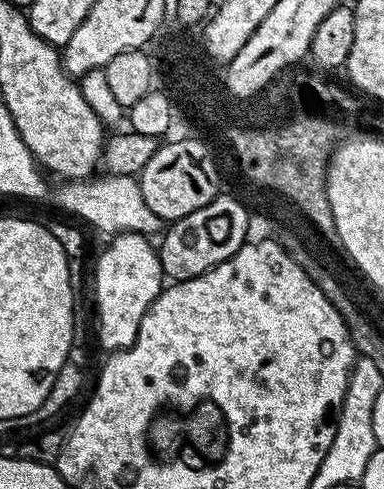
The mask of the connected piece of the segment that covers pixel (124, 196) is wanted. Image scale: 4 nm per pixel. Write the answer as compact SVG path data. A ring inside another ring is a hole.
M102 174L85 182L66 182L58 192L58 204L66 212L87 220L94 228L109 234L136 232L153 236L161 231L162 221L159 216L148 209L143 192L139 188L137 177L130 175L111 176Z

